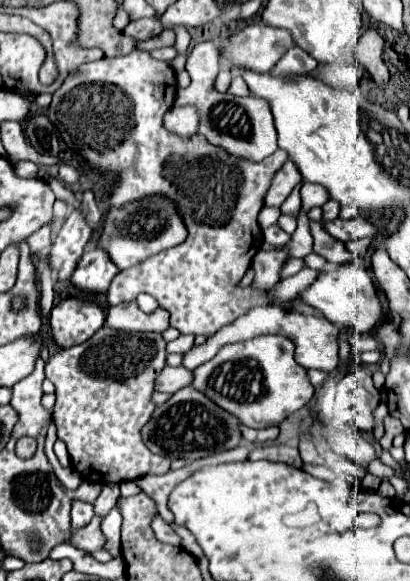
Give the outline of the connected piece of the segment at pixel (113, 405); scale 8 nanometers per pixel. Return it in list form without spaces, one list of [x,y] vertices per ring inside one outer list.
[[[106,325],[98,329],[88,341],[60,349],[52,355],[46,365],[46,377],[54,383],[55,404],[53,421],[56,435],[66,443],[72,457],[72,469],[76,469],[86,481],[94,483],[124,483],[136,481],[144,475],[164,475],[170,471],[170,457],[152,453],[142,441],[142,427],[152,419],[156,403],[152,401],[156,377],[160,369],[166,367],[166,341],[160,333],[128,333],[118,329],[108,329]]]

